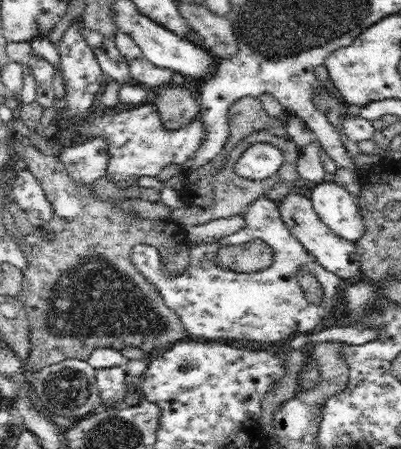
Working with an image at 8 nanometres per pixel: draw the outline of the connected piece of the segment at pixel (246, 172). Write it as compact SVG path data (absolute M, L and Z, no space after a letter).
M259 142L249 146L239 157L233 169L241 178L263 180L273 176L282 165L283 156L277 146Z

